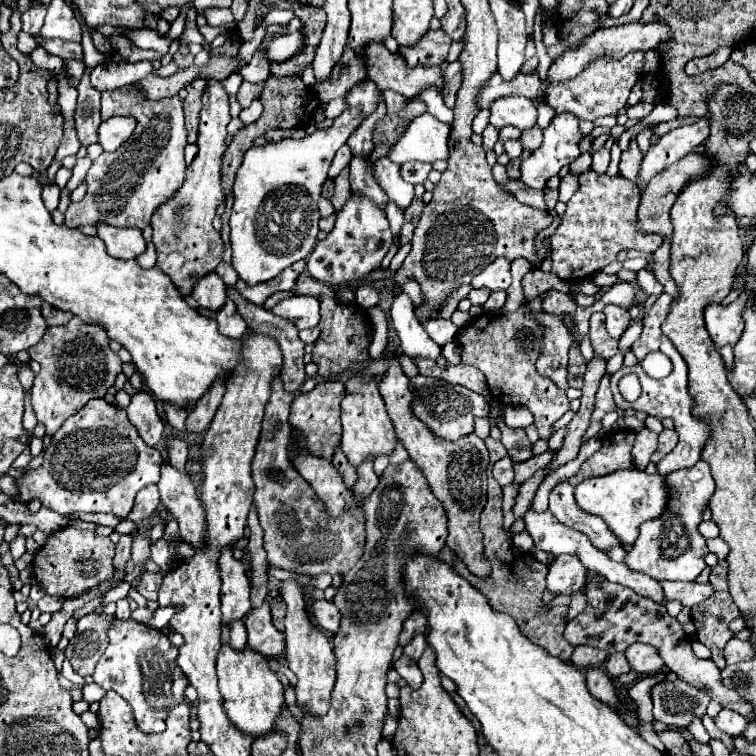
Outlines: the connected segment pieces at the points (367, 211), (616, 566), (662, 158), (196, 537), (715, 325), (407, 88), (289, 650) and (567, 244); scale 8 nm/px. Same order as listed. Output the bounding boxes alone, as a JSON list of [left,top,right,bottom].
[[306,194,394,284],[524,512,664,604],[634,118,708,184],[158,460,204,548],[704,290,748,348],[368,44,442,98],[282,582,336,718],[552,172,662,280]]

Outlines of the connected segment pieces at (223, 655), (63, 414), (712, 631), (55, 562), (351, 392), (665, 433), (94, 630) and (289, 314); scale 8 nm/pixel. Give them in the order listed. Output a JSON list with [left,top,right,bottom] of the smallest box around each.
[[216,644,284,738],[28,316,122,436],[692,562,740,668],[32,526,114,598],[340,376,396,466],[652,430,678,464],[64,614,116,676],[272,296,320,330]]

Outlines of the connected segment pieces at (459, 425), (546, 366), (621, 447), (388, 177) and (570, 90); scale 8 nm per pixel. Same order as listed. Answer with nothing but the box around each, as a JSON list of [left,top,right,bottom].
[[410,376,490,440],[526,300,572,390],[570,430,636,486],[374,156,414,210],[544,52,644,120]]

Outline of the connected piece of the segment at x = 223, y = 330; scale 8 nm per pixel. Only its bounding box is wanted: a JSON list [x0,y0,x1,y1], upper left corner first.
[216,298,248,338]

